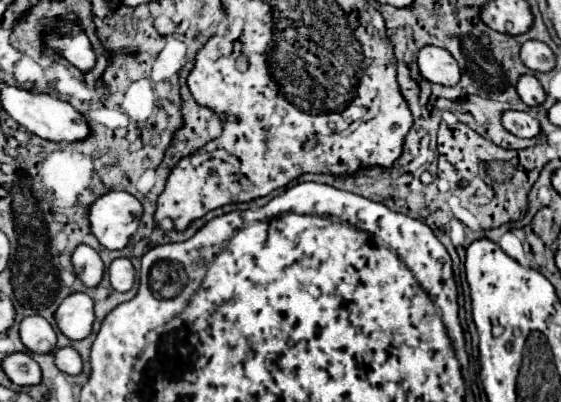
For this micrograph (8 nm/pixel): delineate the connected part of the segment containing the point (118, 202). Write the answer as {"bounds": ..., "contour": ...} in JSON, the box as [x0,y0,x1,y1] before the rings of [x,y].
{"bounds":[90,192,142,250],"contour":[[[108,192],[90,208],[92,234],[108,250],[126,248],[142,218],[142,204],[128,192]]]}

